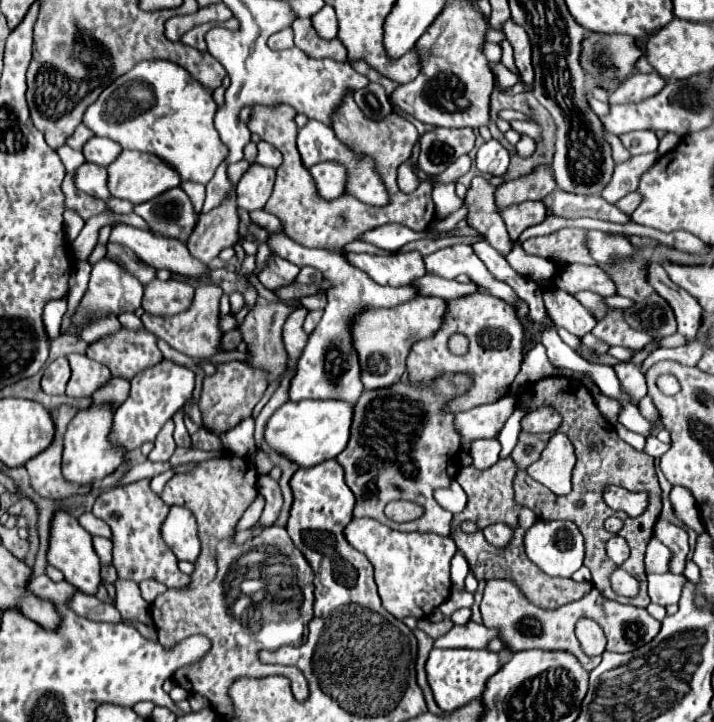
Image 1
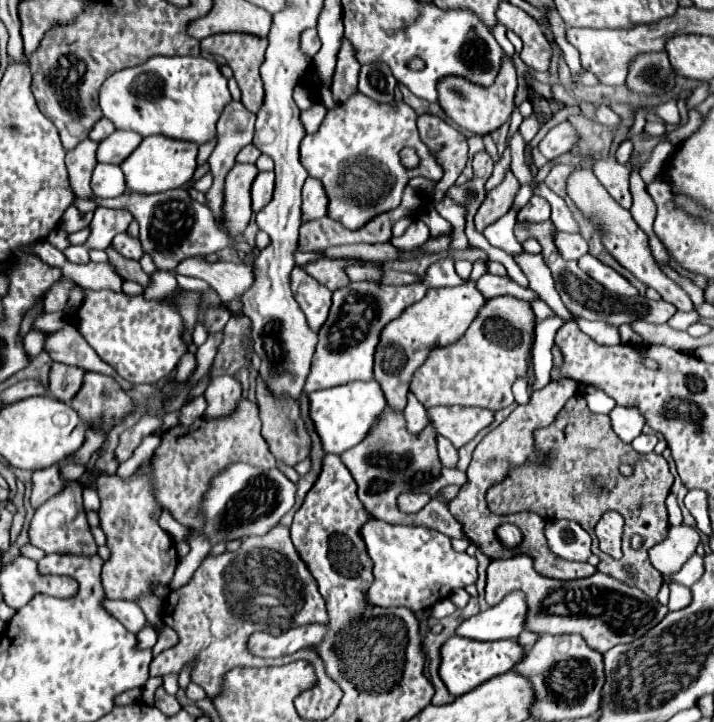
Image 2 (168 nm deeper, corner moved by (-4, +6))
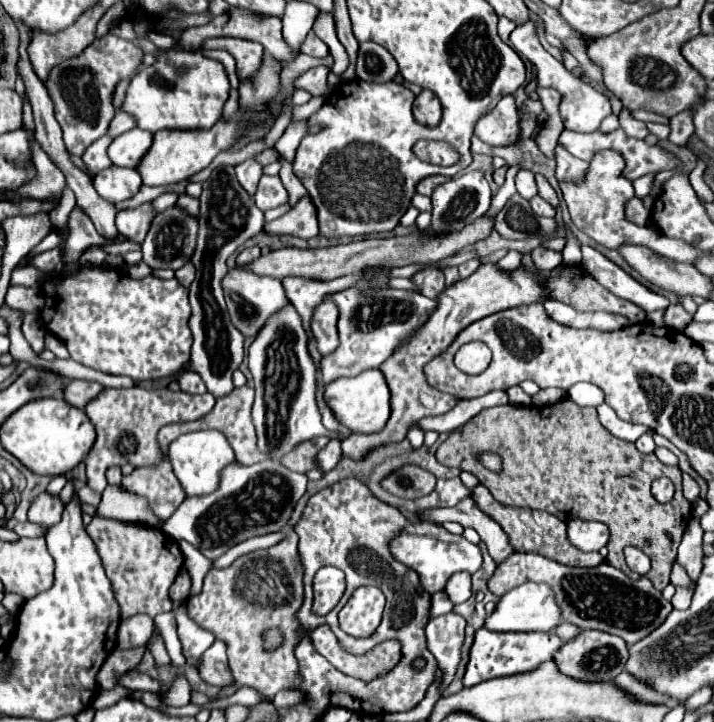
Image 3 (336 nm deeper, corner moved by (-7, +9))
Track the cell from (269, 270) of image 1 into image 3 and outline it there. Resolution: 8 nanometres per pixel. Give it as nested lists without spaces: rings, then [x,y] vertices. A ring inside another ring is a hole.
[[[326,295],[322,303],[312,313],[310,319],[310,331],[316,337],[318,351],[322,355],[332,353],[338,347],[338,333],[336,333],[336,321],[338,321],[338,307],[334,305],[332,297]]]

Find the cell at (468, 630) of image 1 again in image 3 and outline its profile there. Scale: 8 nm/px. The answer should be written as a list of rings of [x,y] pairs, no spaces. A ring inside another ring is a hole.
[[[522,583],[520,587],[514,587],[498,601],[492,615],[486,617],[484,627],[490,631],[550,631],[558,625],[558,621],[560,613],[558,605],[554,605],[554,593],[550,593],[550,587],[538,583]]]

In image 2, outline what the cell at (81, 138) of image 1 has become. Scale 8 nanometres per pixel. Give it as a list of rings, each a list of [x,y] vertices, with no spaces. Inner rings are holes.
[[[101,118],[101,120],[95,124],[95,128],[91,130],[89,138],[91,138],[91,140],[95,140],[95,142],[101,142],[101,140],[105,140],[113,130],[115,130],[115,126],[111,124],[111,120]]]

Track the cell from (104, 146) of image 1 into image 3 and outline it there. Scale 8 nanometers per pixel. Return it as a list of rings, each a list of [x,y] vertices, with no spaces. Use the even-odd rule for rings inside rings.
[[[134,127],[110,143],[108,157],[118,167],[136,167],[150,145],[152,145],[152,133]]]

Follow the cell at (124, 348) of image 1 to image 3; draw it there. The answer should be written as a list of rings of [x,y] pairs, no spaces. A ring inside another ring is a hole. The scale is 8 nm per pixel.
[[[80,267],[74,275],[70,277],[60,277],[60,279],[50,279],[42,285],[42,291],[46,293],[46,305],[42,309],[42,321],[46,325],[46,329],[50,329],[56,337],[60,337],[66,345],[66,349],[70,351],[70,357],[86,367],[92,367],[96,371],[102,373],[110,373],[110,375],[126,375],[132,377],[136,381],[142,379],[160,379],[166,375],[176,373],[188,359],[190,359],[190,345],[192,345],[192,333],[188,327],[188,319],[190,319],[190,301],[188,301],[188,289],[178,281],[178,279],[160,279],[160,277],[144,277],[144,279],[132,279],[126,273],[118,273],[114,269],[108,267]]]

